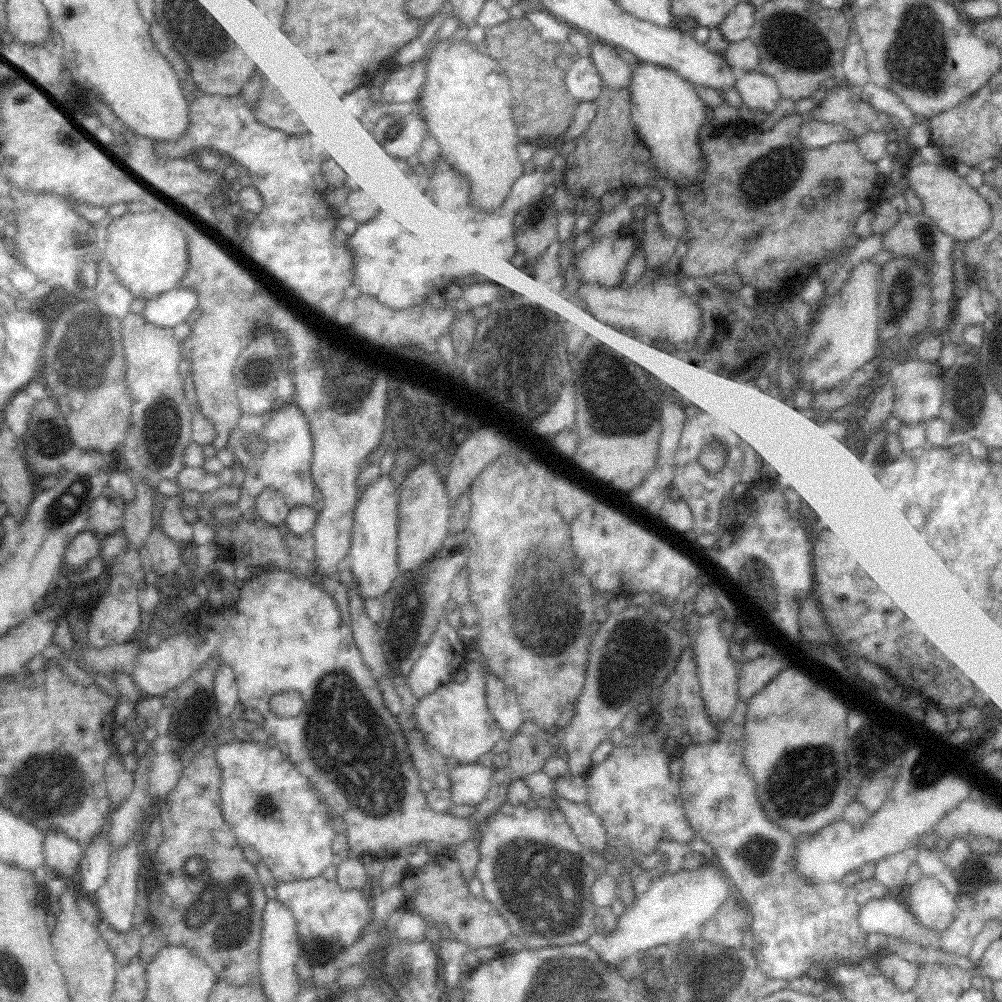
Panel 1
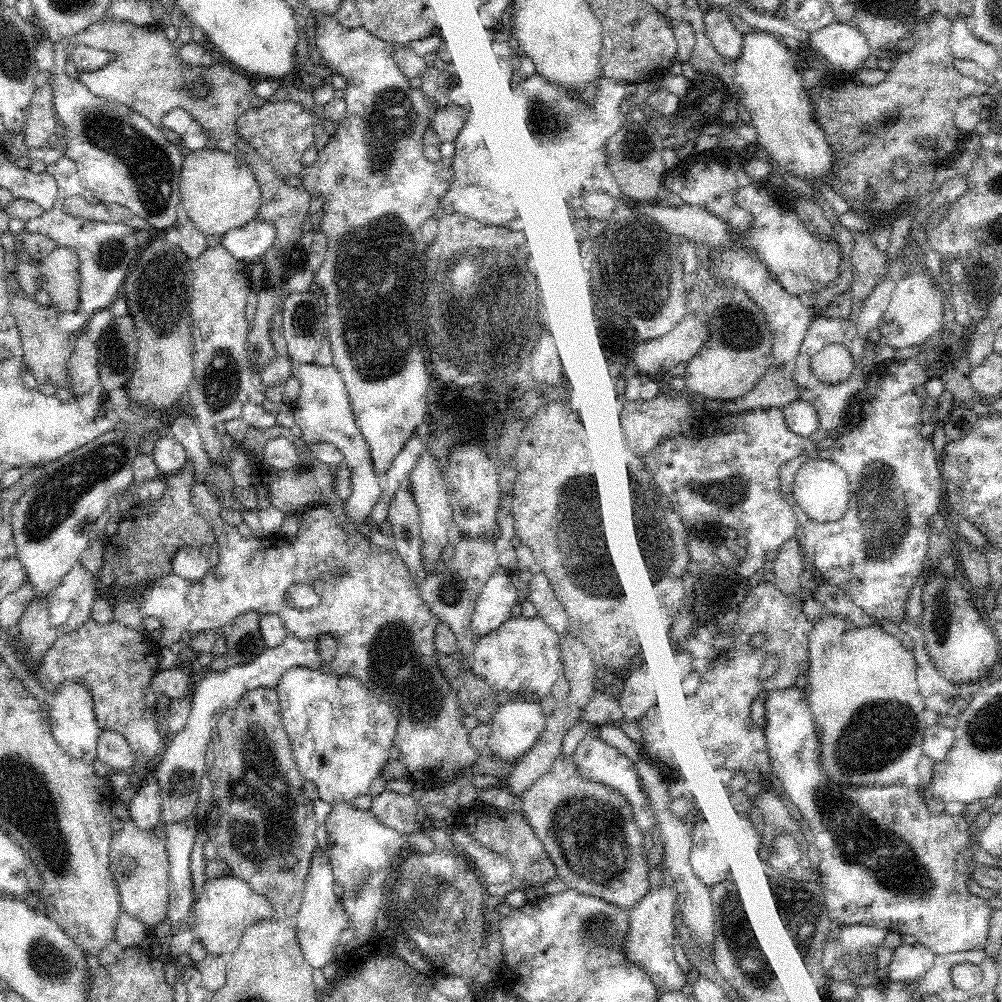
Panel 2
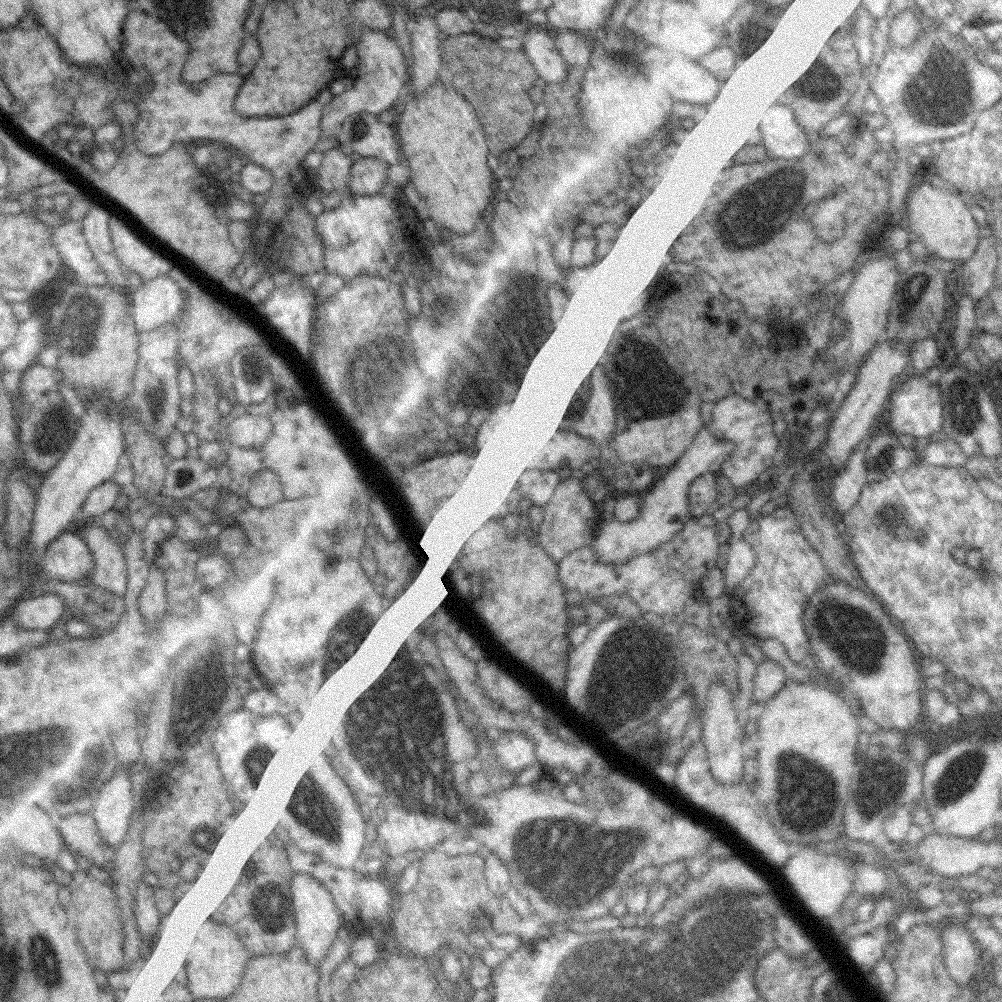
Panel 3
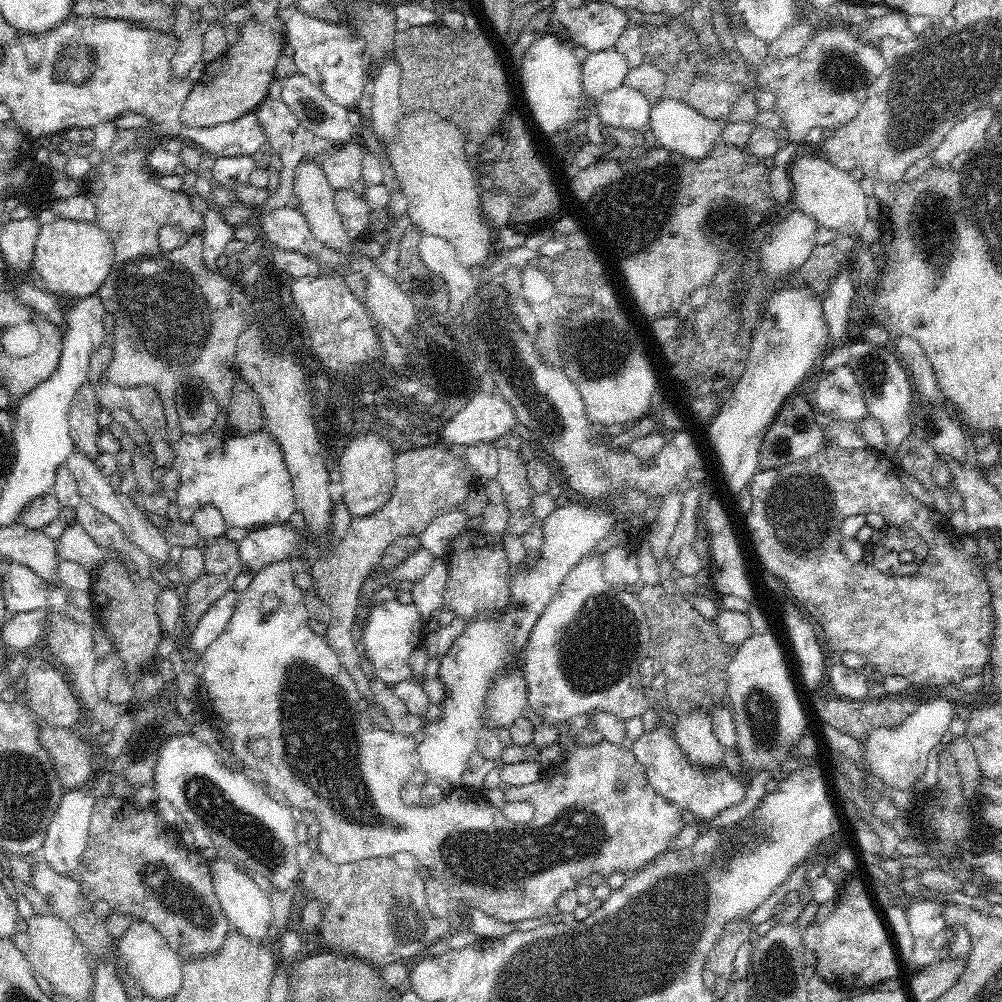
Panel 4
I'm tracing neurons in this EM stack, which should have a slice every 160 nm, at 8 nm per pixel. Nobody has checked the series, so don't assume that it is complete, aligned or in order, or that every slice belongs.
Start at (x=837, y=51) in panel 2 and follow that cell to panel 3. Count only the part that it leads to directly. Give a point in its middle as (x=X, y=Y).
(x=785, y=140)

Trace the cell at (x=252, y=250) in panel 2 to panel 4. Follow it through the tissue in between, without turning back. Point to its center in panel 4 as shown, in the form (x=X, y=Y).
(x=42, y=440)

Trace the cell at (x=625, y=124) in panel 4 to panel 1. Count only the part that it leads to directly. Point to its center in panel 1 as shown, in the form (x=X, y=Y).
(x=585, y=4)

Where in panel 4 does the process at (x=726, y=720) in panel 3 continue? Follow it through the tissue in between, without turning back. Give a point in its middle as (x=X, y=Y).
(x=694, y=732)

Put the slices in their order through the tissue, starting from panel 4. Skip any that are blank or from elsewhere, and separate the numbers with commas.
4, 3, 1, 2

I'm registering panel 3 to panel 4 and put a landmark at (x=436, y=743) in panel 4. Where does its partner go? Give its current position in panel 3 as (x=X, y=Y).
(x=513, y=731)

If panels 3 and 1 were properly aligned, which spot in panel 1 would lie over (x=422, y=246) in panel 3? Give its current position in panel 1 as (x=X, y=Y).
(x=436, y=271)

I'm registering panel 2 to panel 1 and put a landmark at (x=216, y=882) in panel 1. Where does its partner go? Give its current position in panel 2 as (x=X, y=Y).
(x=266, y=808)

